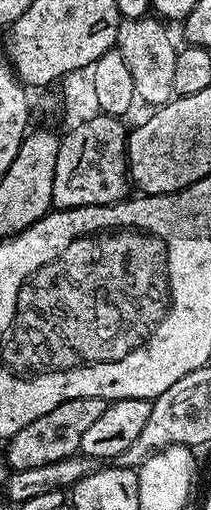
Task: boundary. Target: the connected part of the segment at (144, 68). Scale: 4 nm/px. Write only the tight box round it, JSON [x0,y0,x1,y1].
[115,17,179,108]

